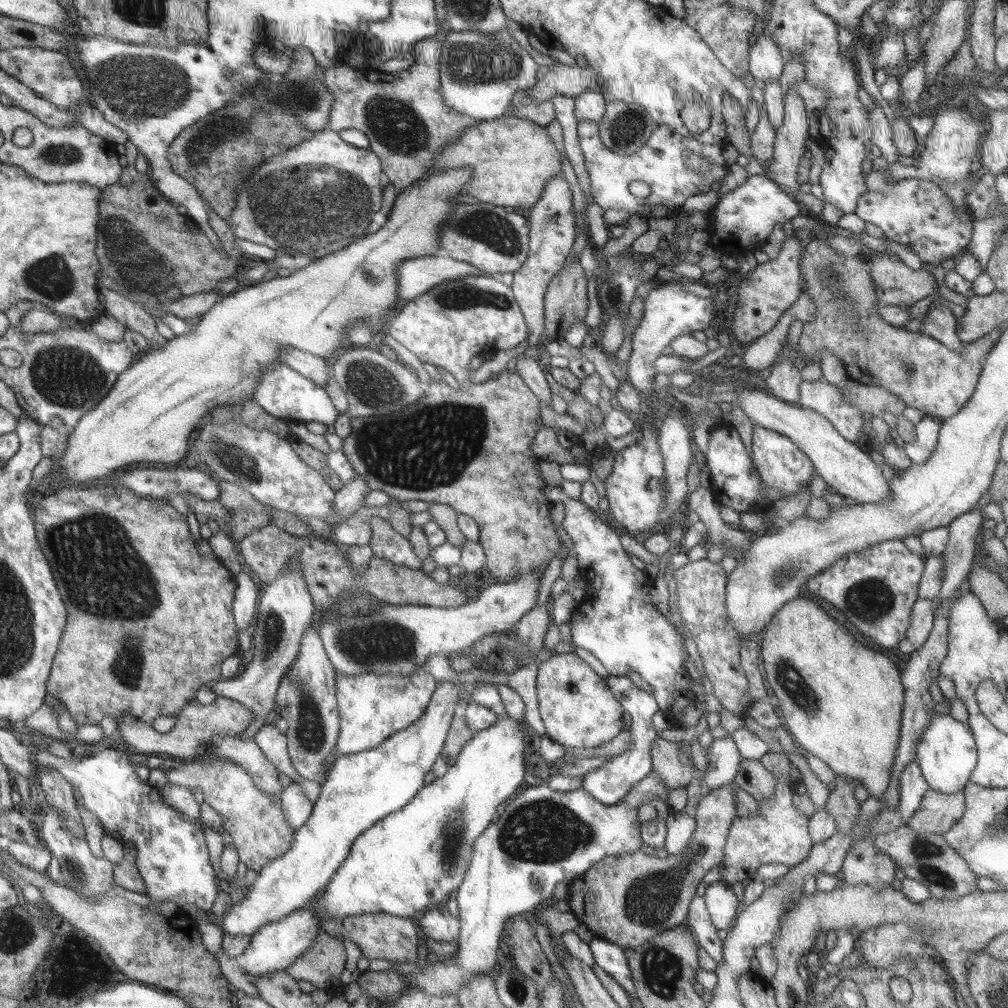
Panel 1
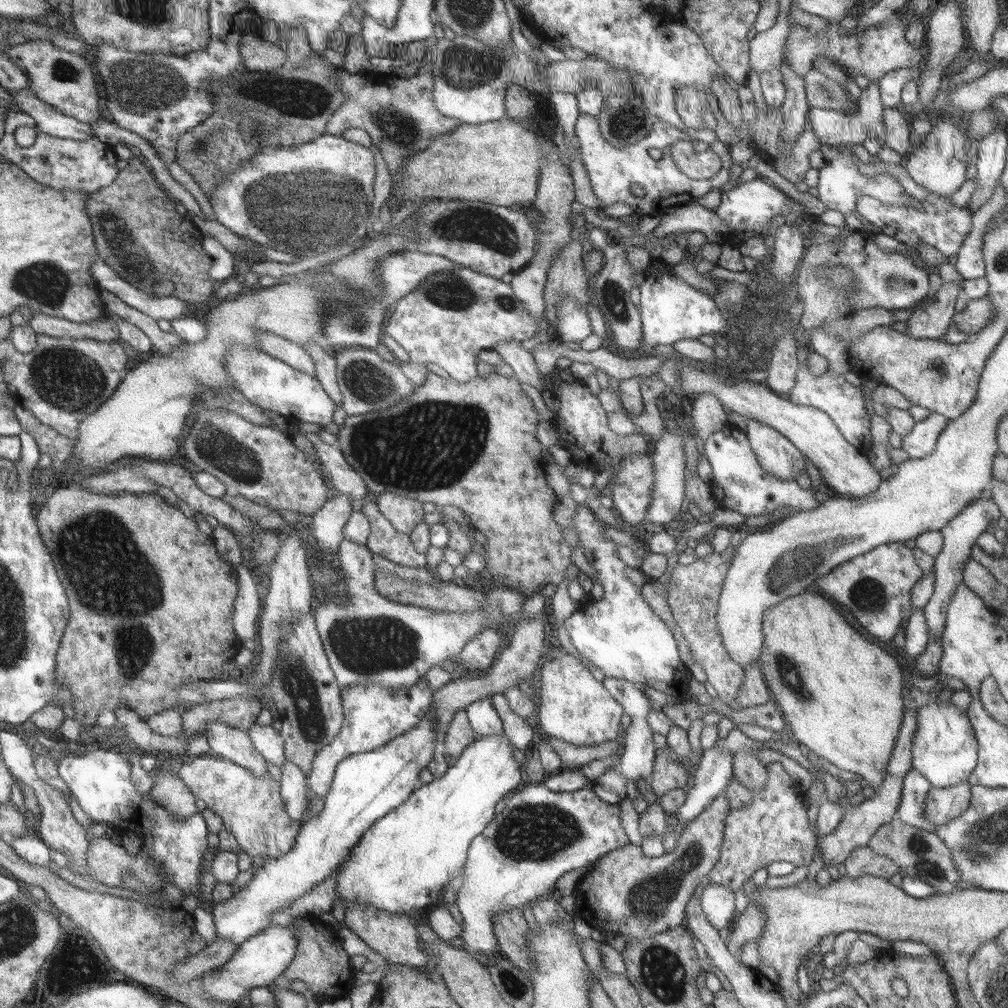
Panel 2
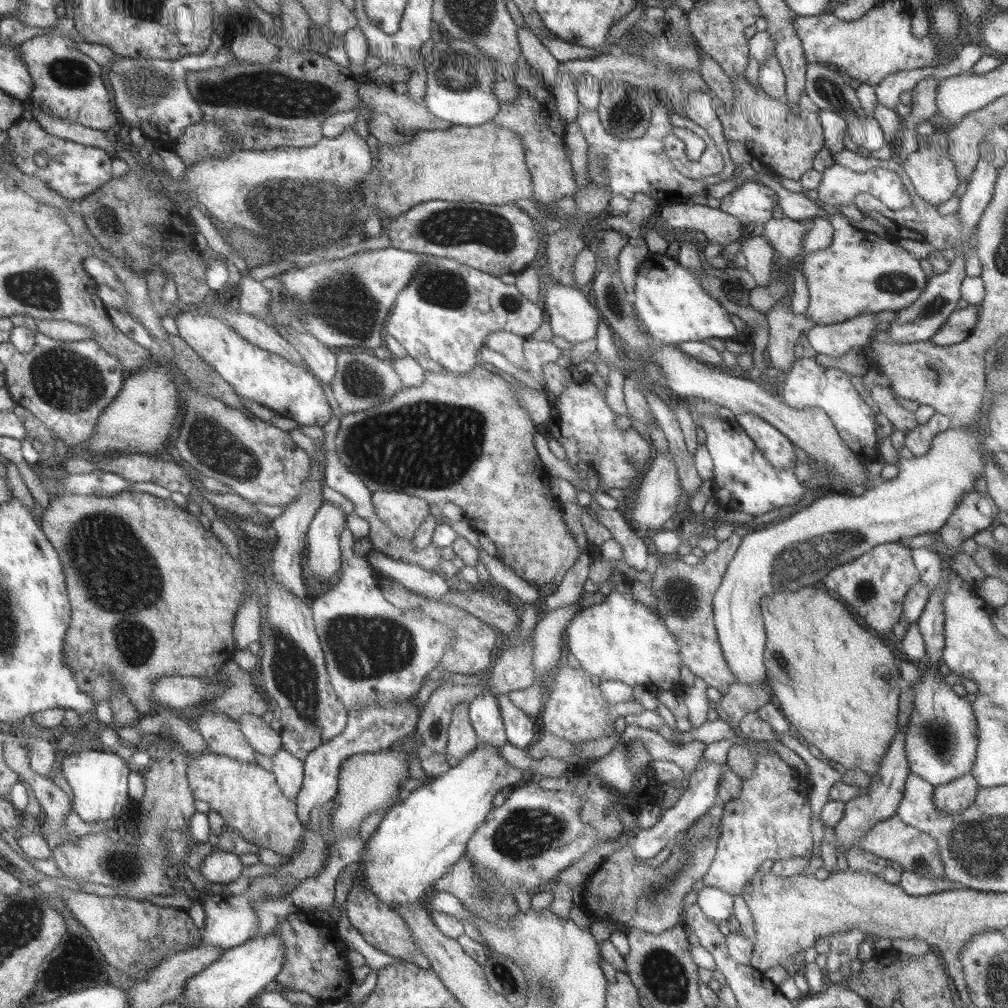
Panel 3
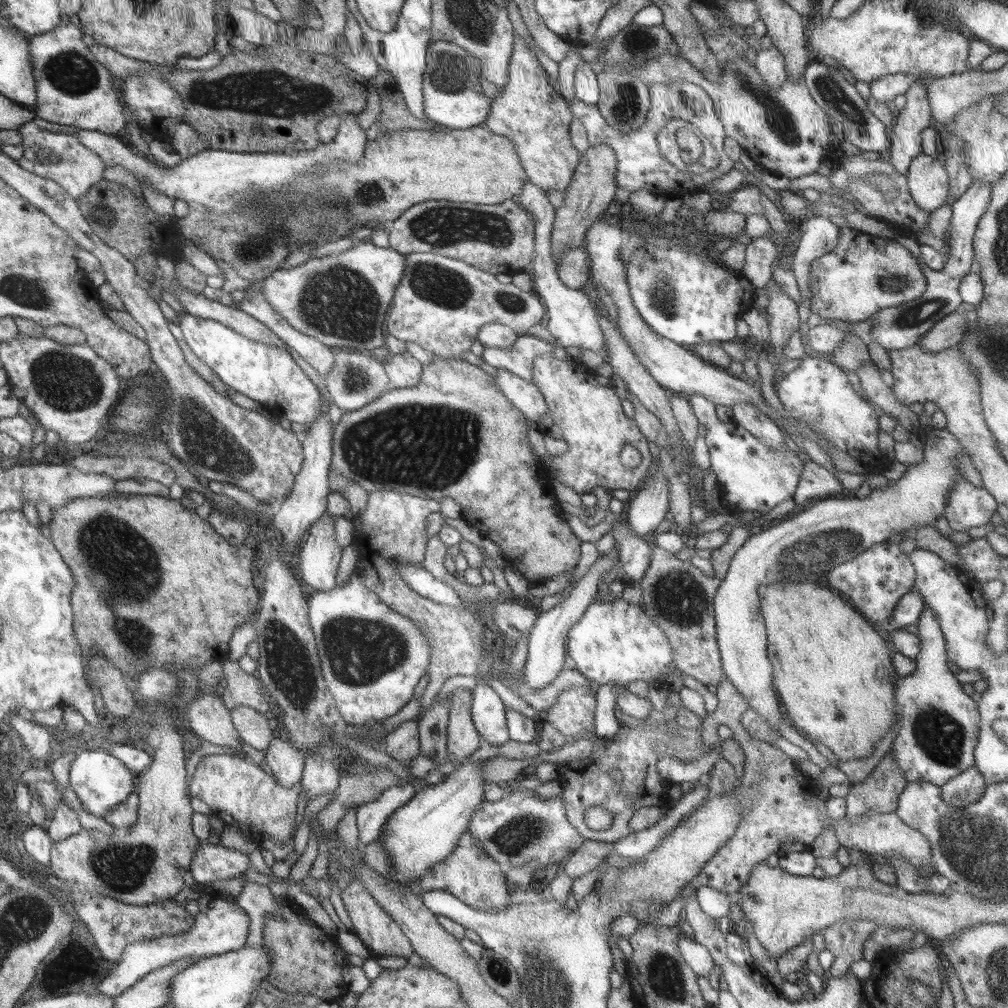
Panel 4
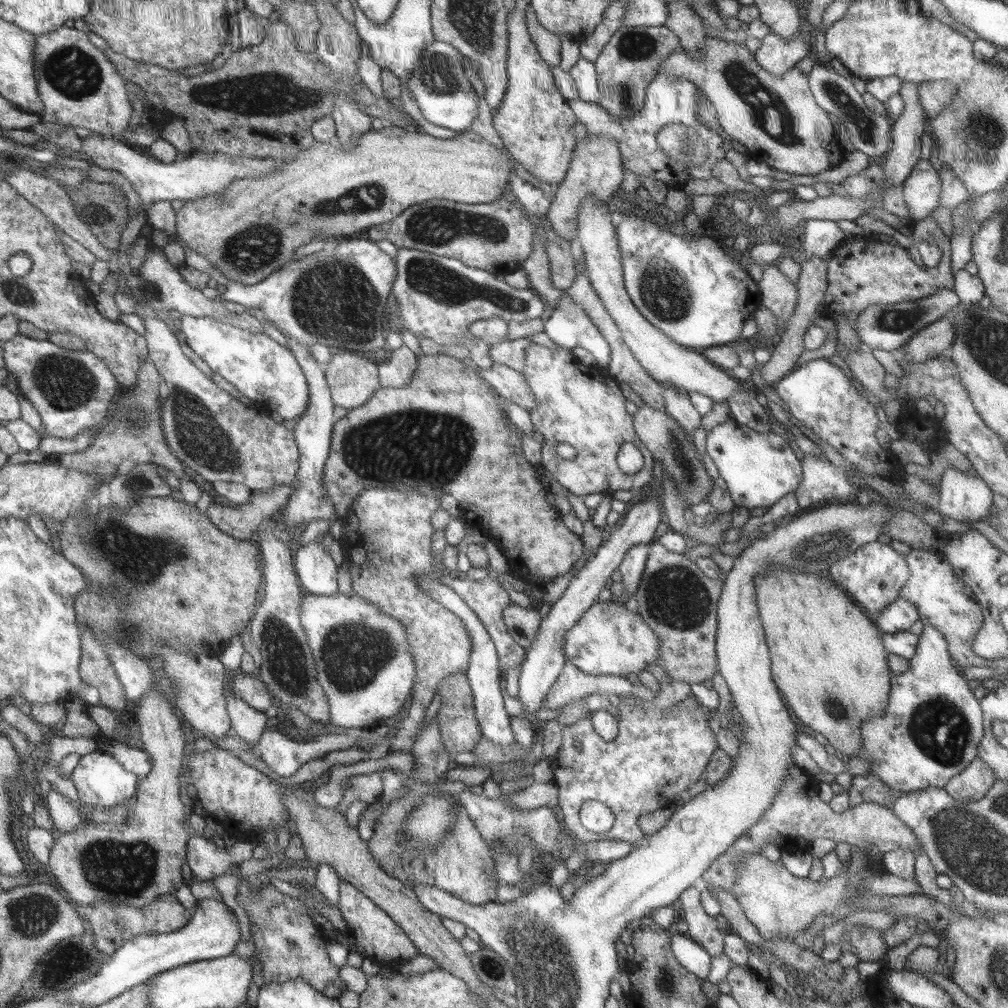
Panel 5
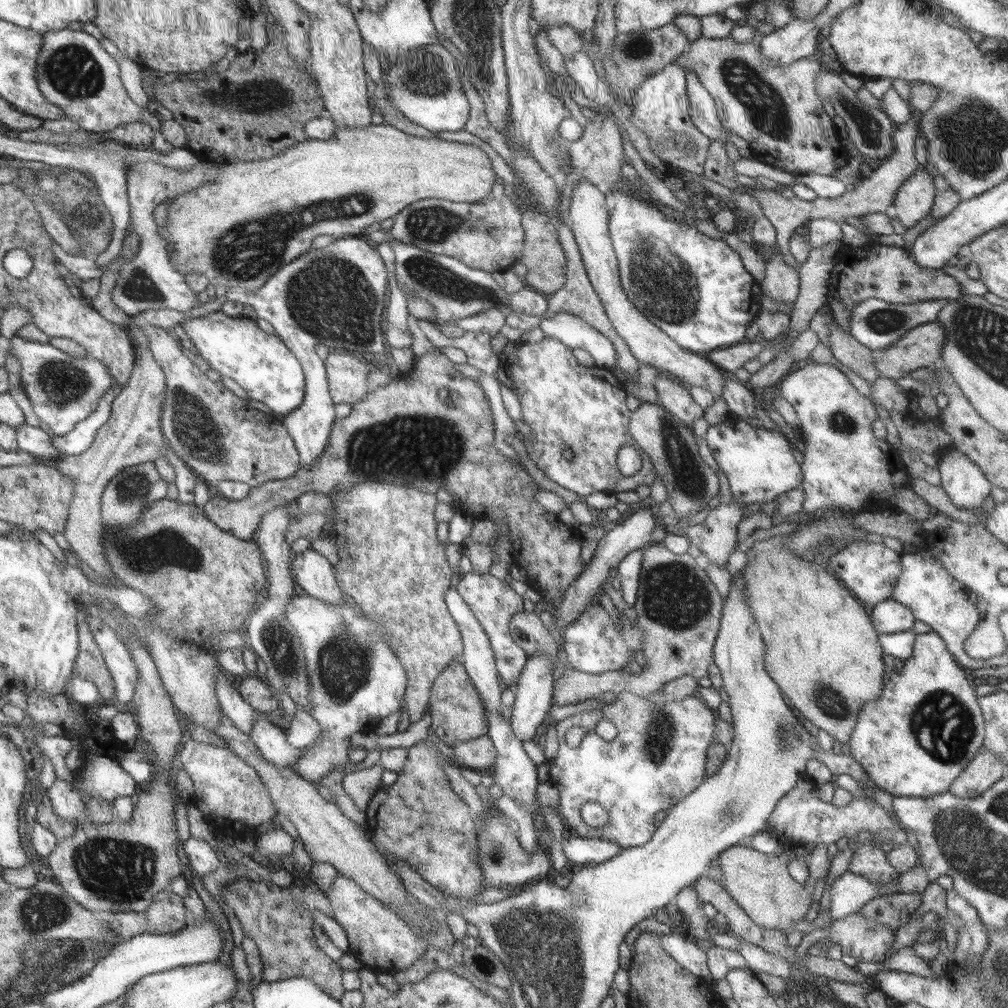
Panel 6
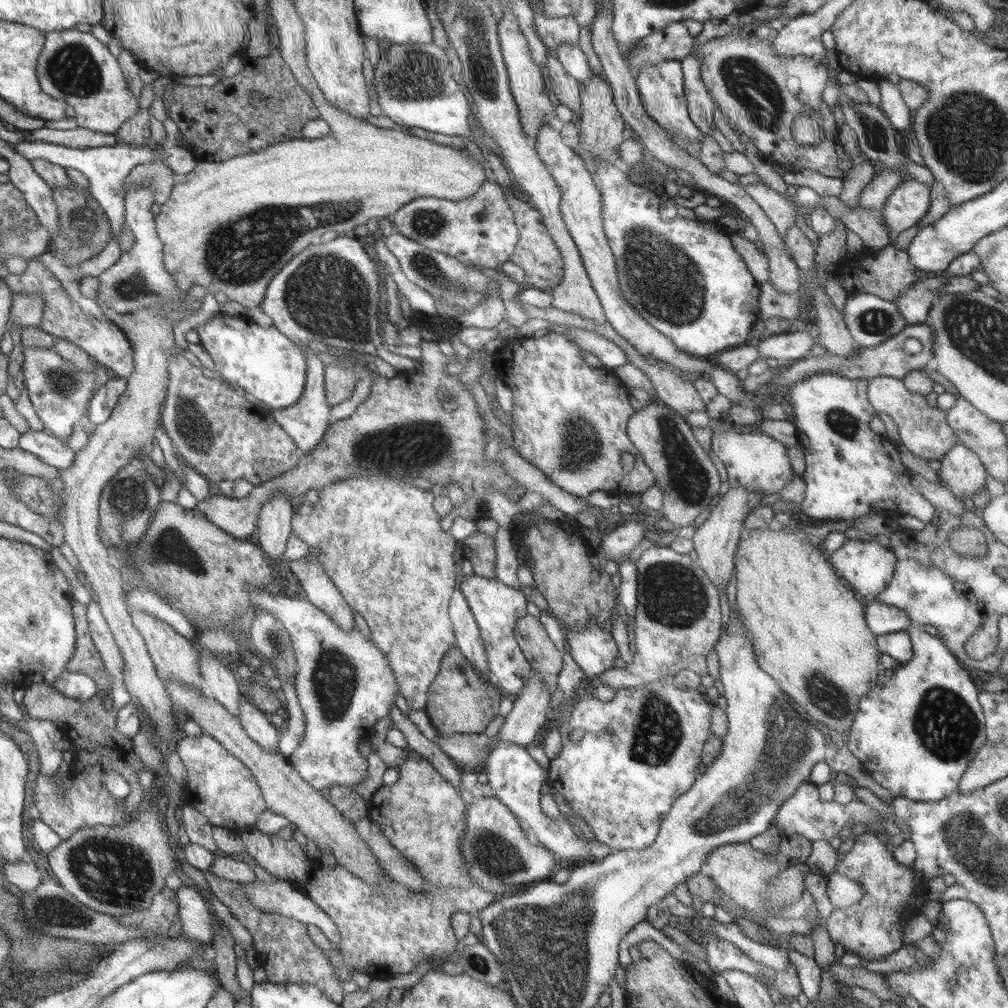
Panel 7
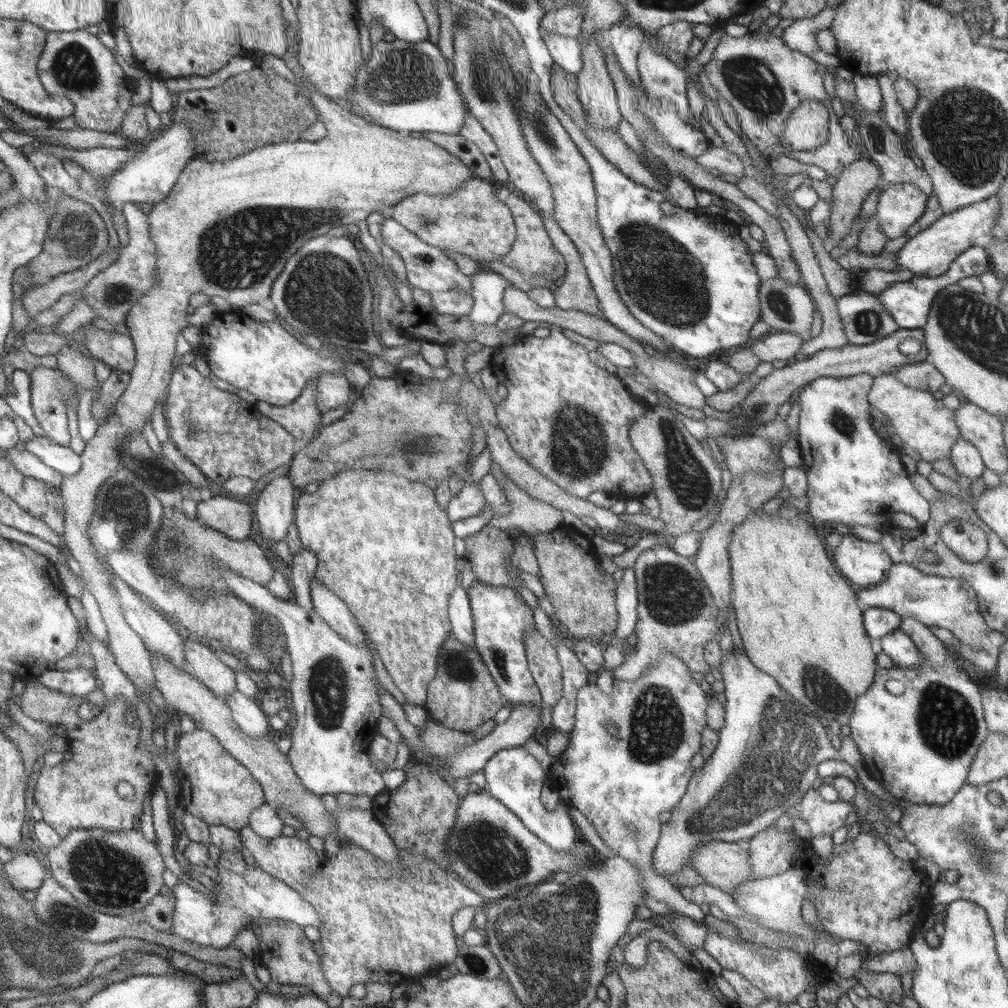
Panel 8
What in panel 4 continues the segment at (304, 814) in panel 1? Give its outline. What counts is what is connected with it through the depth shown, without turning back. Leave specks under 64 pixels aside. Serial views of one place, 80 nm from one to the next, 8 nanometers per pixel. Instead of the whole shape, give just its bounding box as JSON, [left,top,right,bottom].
[264,734,310,788]

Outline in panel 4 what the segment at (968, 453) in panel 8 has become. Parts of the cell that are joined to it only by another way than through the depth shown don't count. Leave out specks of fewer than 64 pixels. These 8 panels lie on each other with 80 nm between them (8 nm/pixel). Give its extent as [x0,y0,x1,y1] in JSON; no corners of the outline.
[944,476,998,532]

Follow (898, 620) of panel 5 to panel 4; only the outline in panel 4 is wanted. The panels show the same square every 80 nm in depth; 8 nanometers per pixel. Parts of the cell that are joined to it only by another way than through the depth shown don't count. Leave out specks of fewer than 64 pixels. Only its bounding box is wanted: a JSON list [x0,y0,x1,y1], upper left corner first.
[885,589,925,633]

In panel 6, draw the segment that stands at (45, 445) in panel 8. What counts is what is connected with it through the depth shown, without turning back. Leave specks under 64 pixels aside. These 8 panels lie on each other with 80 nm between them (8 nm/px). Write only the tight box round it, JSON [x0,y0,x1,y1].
[15,423,64,464]

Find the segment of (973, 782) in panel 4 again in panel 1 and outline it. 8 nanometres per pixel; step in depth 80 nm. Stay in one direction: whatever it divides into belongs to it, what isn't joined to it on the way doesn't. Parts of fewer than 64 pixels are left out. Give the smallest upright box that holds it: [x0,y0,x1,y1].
[906,790,966,834]

